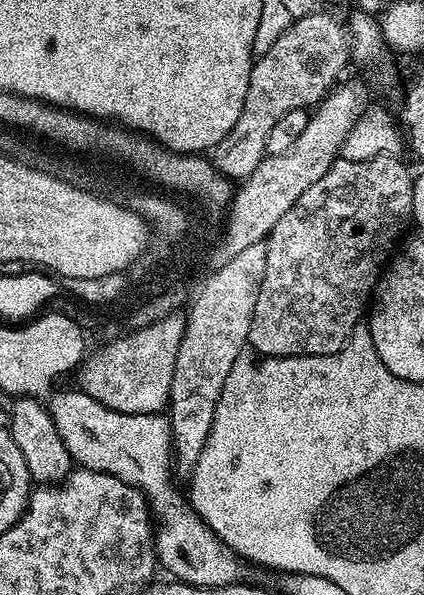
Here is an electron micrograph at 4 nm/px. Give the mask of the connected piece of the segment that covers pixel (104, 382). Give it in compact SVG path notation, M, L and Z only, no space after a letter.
M166 314L163 319L147 327L104 342L95 352L88 354L78 368L78 386L89 397L101 401L114 411L126 415L162 412L171 402L171 382L179 346L183 340L185 319L182 314Z

